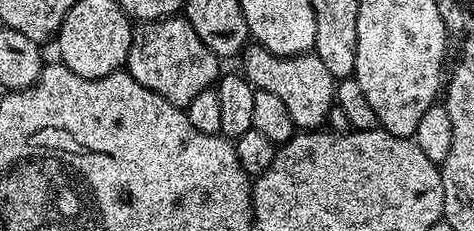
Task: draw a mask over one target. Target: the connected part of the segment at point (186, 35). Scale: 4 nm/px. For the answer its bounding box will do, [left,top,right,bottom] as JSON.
[126,16,222,108]

